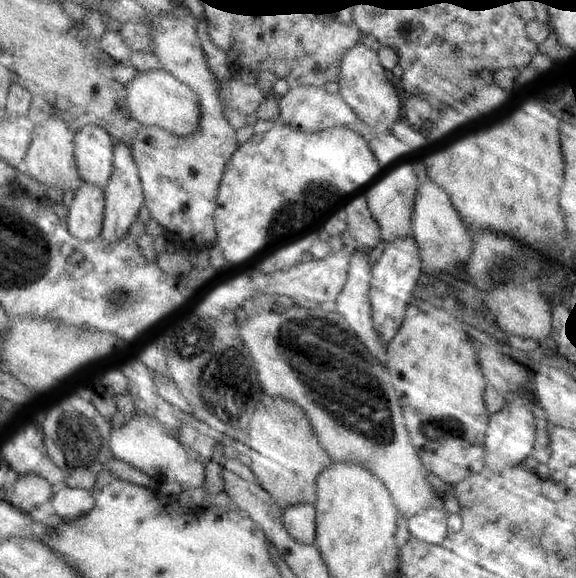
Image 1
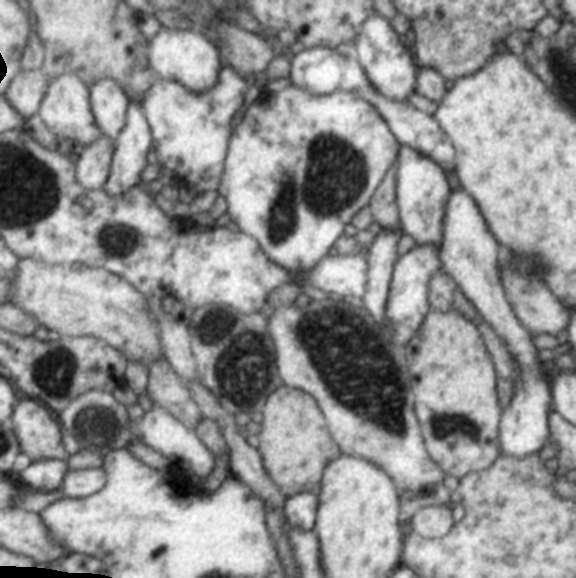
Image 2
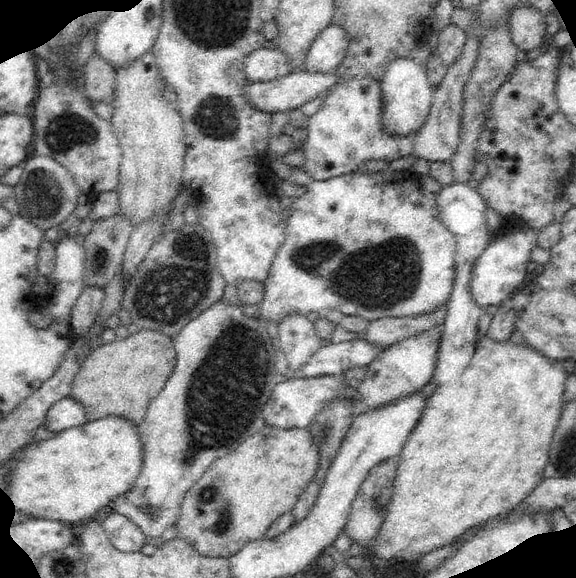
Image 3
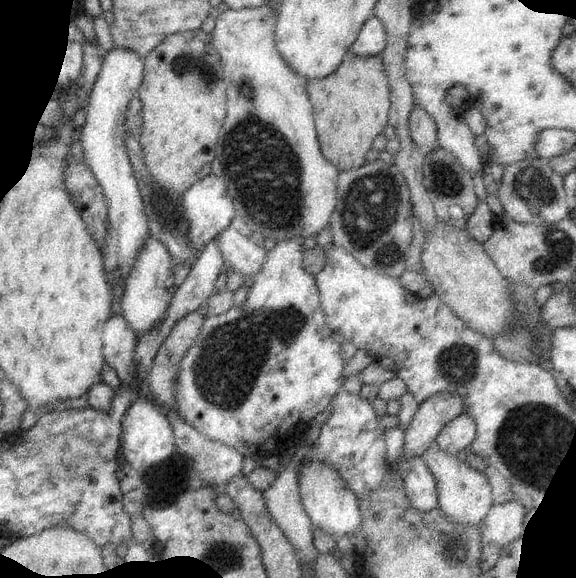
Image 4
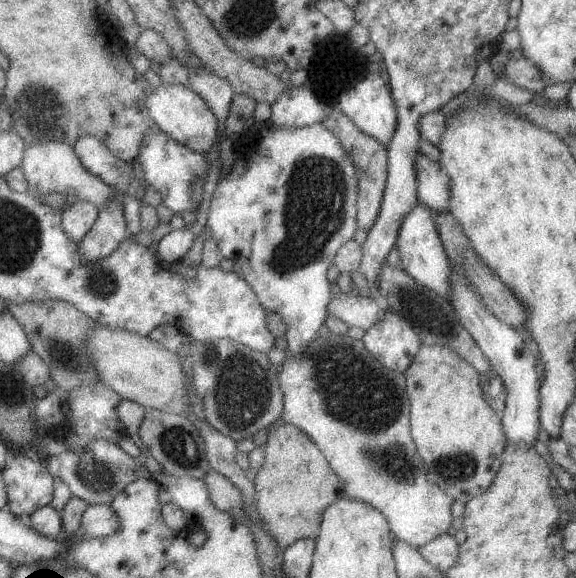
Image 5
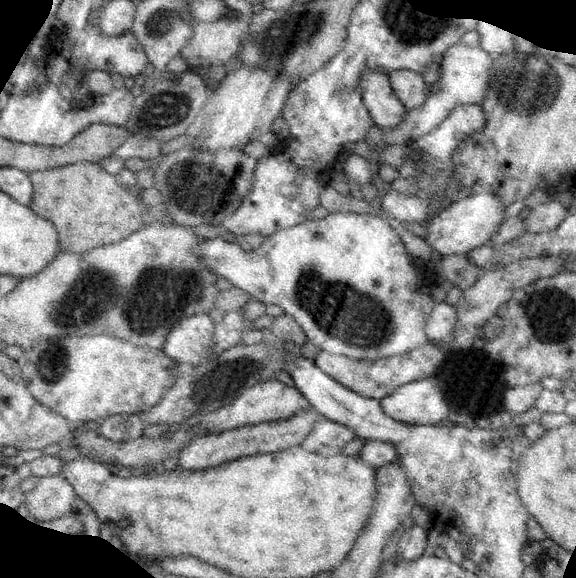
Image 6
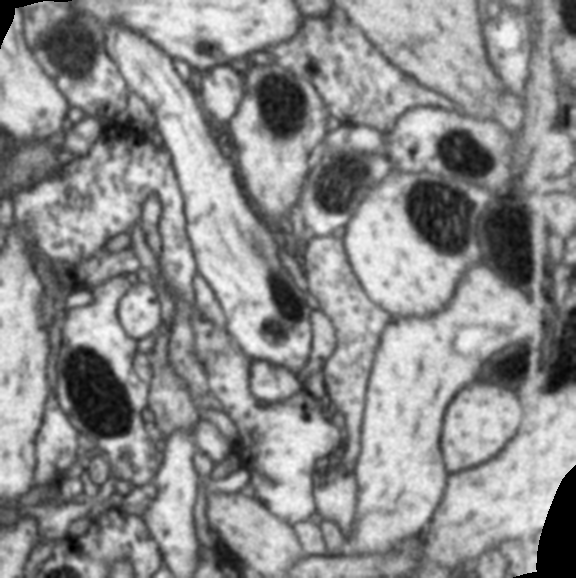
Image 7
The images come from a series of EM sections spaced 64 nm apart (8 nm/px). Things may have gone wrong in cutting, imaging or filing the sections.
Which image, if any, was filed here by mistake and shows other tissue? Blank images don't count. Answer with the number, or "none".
7

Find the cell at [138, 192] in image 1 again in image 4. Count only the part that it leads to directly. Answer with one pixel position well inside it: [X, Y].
[430, 415]

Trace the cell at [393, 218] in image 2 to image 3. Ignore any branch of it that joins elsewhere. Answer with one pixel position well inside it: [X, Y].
[384, 333]

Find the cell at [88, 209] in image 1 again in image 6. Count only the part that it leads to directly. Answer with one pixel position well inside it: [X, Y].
[409, 86]

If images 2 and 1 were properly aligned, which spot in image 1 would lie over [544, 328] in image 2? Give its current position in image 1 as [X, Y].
[527, 327]

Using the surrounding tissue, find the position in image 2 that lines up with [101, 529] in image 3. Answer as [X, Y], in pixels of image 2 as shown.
[418, 543]

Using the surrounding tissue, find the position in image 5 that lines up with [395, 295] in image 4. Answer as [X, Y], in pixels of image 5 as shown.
[186, 322]

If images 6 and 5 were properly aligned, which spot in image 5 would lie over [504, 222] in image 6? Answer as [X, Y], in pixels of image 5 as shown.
[176, 89]

